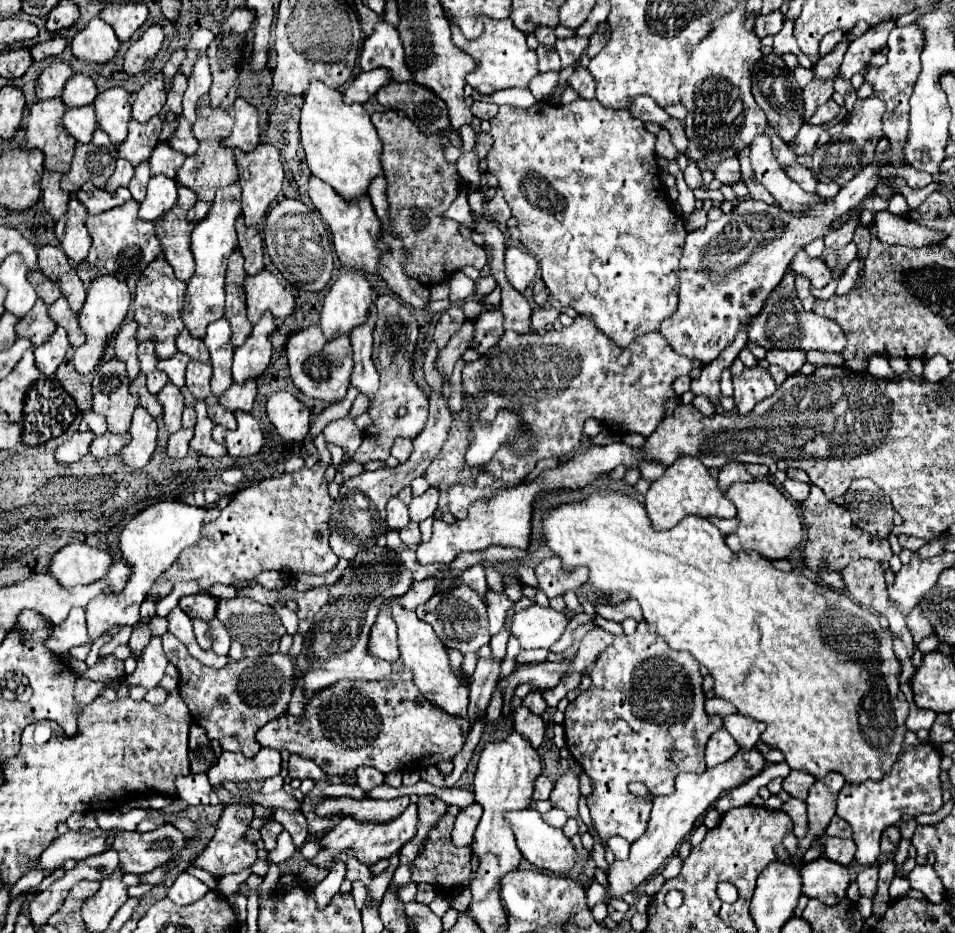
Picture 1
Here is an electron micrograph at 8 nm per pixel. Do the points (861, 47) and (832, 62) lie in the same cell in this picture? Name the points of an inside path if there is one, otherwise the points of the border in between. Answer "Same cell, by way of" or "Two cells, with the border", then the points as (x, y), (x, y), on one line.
Two cells, with the border (838, 75), (839, 69), (841, 68), (841, 65), (843, 65), (844, 56), (846, 55), (846, 52), (848, 51), (850, 44), (853, 42)

